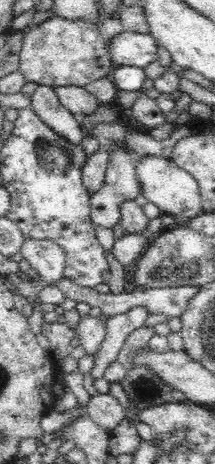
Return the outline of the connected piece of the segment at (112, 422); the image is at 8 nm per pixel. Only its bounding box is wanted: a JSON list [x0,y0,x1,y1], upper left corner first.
[86,393,126,434]

